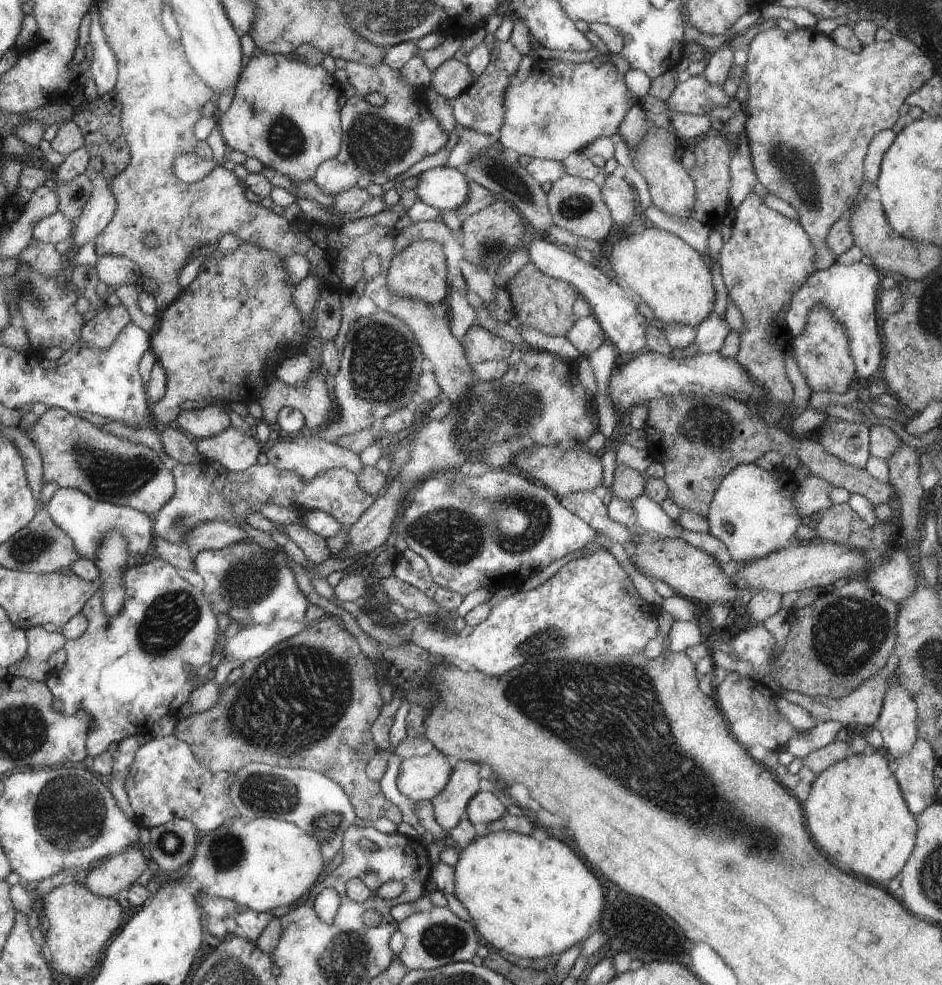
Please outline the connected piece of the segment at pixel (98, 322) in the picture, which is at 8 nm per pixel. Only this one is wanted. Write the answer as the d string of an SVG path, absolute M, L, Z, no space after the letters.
M122 304L107 305L92 320L86 322L86 327L82 330L81 335L82 342L86 342L86 346L106 350L126 324L131 324L128 310Z

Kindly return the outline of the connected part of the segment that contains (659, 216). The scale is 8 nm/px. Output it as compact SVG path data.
M653 203L642 211L655 228L673 233L683 242L686 242L688 246L694 248L698 254L702 254L707 260L710 259L708 256L708 237L711 230L708 226L693 220L691 217L678 218L678 216L664 214Z

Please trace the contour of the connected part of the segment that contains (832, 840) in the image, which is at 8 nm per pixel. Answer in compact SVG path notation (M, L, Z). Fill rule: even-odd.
M877 751L870 755L850 755L818 773L808 798L801 803L806 828L814 842L832 856L836 866L876 884L888 884L902 871L916 843L917 820L904 801L891 767L894 766Z

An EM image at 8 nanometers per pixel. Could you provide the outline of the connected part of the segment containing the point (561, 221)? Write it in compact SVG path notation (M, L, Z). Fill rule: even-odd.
M564 175L550 188L547 204L554 225L570 231L575 236L594 240L597 243L601 243L608 236L614 225L610 210L604 204L601 189L590 179Z

